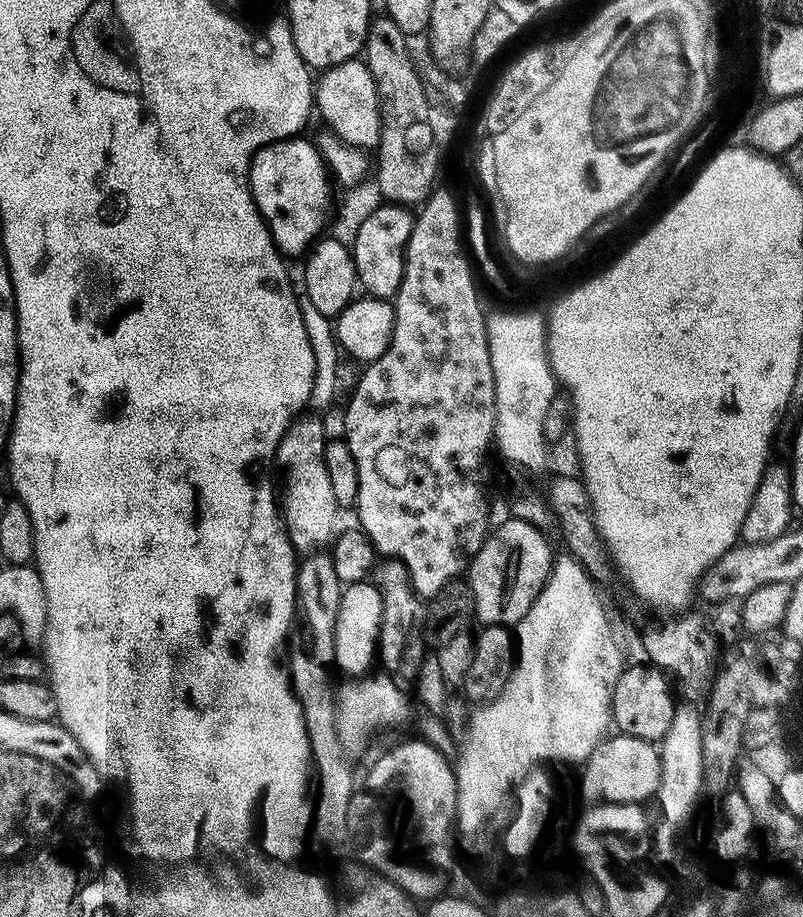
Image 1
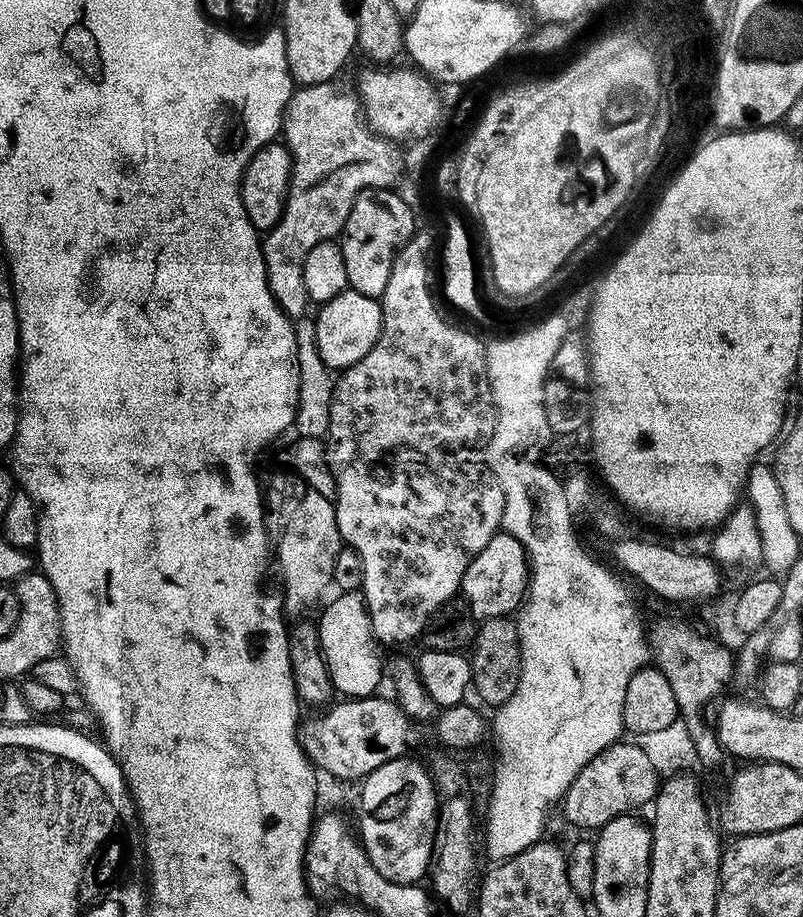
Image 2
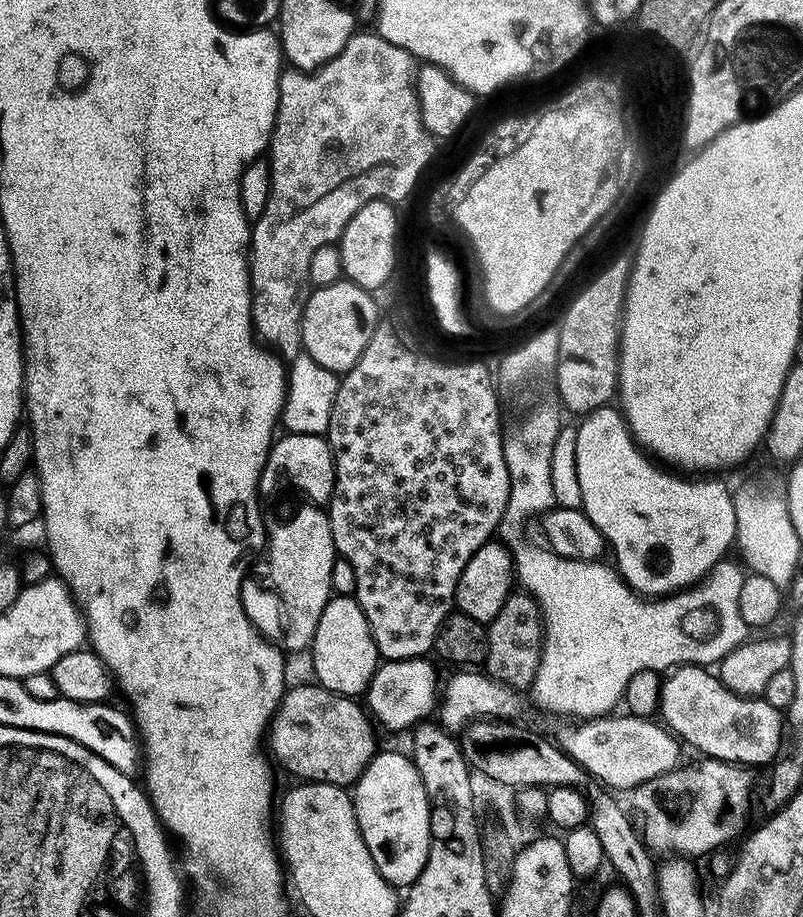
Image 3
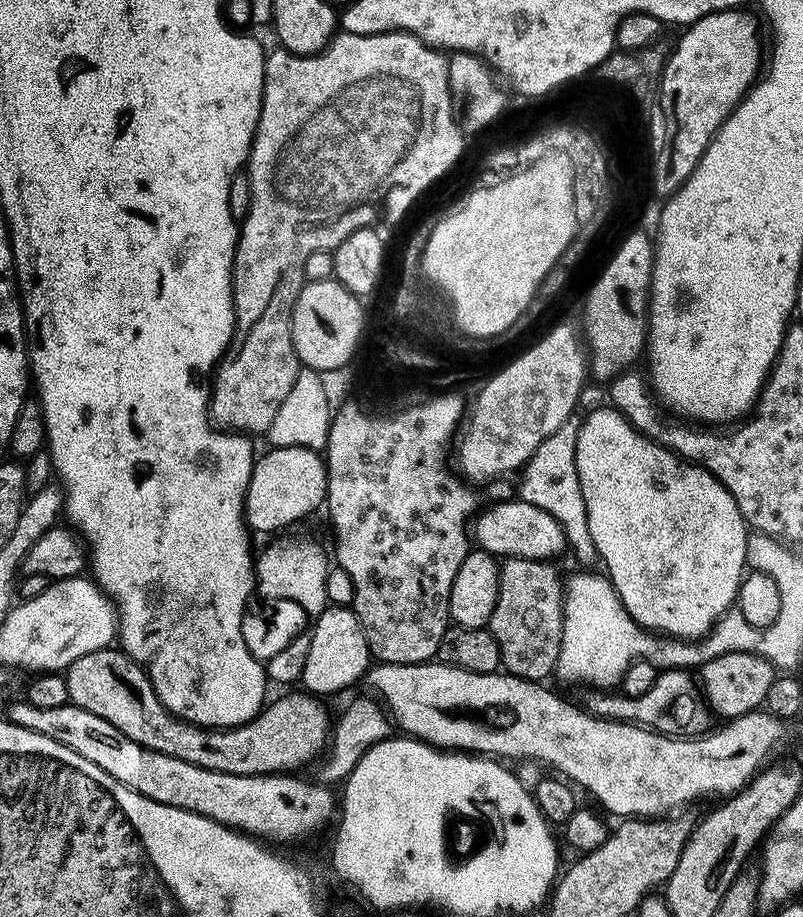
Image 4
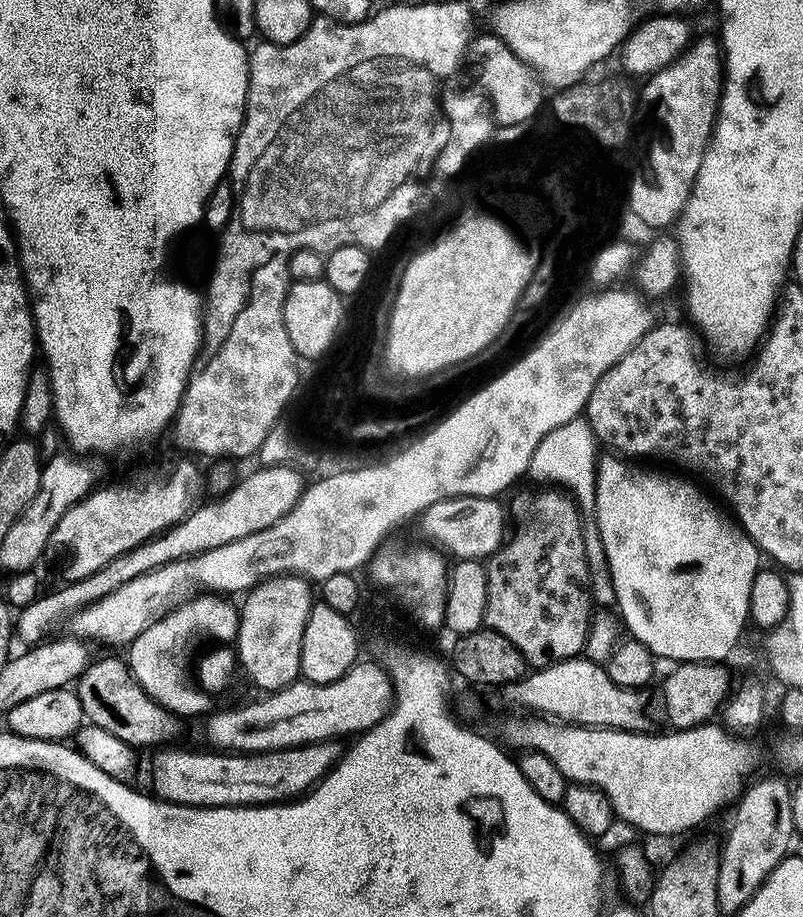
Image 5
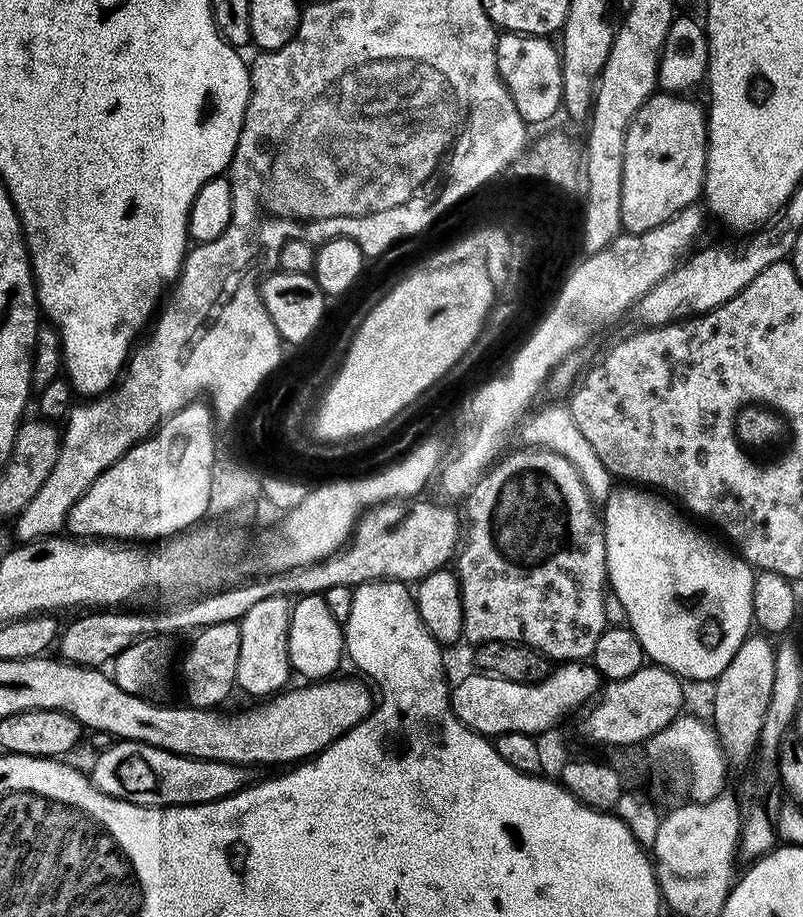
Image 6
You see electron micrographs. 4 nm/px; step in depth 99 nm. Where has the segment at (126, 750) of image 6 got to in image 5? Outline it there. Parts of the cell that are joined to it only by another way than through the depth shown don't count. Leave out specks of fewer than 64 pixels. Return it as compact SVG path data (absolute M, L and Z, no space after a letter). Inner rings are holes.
M320 740L316 744L299 744L293 748L225 754L208 752L175 752L175 747L153 751L139 761L138 773L151 795L170 804L186 804L189 808L234 808L250 804L279 804L295 800L319 784L342 755L341 741Z

